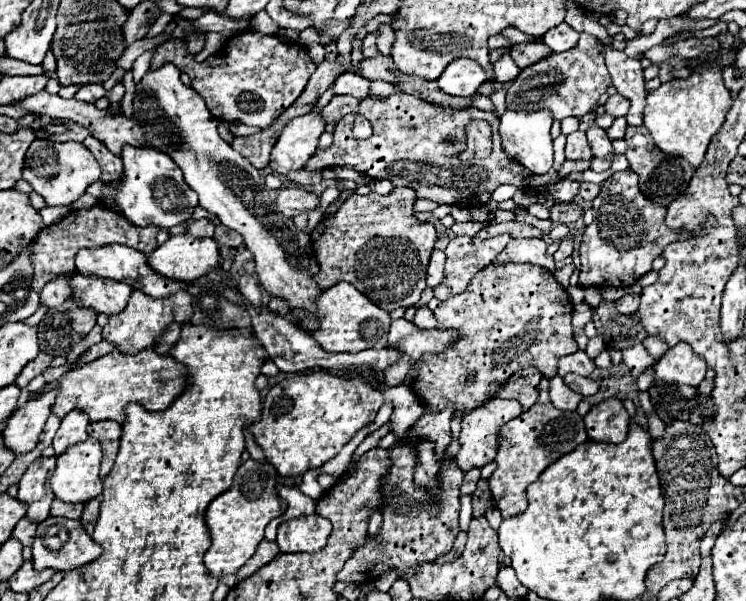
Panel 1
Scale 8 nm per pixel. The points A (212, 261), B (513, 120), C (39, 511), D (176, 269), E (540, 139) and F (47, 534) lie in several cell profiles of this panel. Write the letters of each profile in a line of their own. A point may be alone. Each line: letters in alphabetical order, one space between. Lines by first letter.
A D
B E
C
F

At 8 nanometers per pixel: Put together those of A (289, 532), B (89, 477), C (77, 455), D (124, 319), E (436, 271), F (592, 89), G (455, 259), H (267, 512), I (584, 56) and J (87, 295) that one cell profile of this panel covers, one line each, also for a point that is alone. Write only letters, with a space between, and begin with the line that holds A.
A
B C
D
E
F I
G
H
J

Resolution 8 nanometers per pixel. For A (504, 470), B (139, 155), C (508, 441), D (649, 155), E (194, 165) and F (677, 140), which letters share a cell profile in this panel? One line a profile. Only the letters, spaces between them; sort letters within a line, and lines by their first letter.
A C
B
D
E
F

